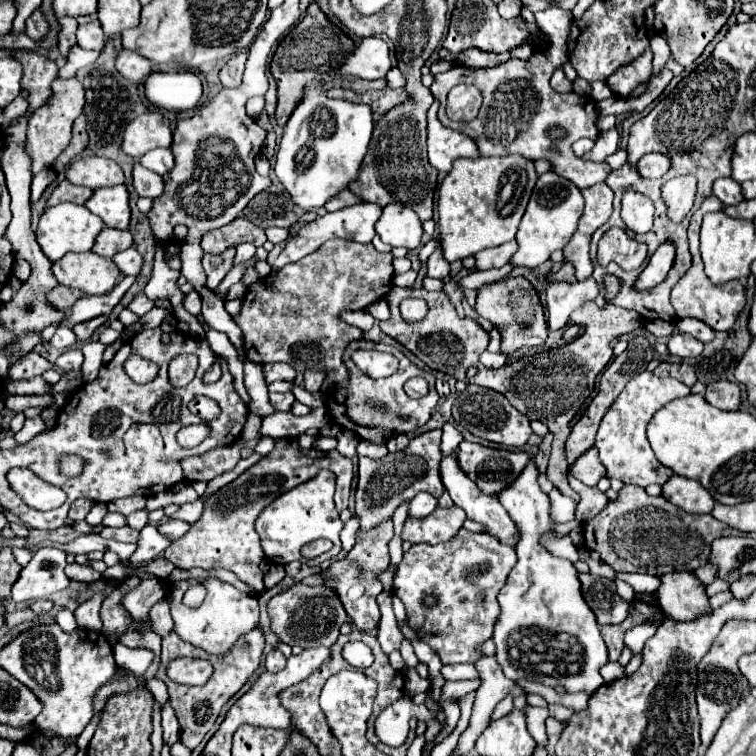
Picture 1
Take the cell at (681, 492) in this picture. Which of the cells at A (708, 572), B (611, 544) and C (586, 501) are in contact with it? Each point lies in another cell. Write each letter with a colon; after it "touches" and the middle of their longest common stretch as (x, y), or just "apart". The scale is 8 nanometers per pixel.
A: apart
B: touches (681, 507)
C: apart

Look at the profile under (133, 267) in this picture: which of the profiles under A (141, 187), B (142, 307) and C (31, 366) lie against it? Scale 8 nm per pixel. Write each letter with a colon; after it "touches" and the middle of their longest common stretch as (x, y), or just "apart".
A: apart
B: apart
C: apart

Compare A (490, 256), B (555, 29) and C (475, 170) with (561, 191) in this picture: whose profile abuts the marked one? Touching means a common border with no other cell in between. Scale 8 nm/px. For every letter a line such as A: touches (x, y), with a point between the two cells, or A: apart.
A: touches (515, 251)
B: touches (567, 180)
C: touches (525, 207)

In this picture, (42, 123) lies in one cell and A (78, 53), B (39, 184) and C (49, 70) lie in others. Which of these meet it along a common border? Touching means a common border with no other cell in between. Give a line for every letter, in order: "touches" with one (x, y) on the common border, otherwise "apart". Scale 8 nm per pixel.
A: touches (65, 80)
B: touches (41, 170)
C: touches (47, 99)

